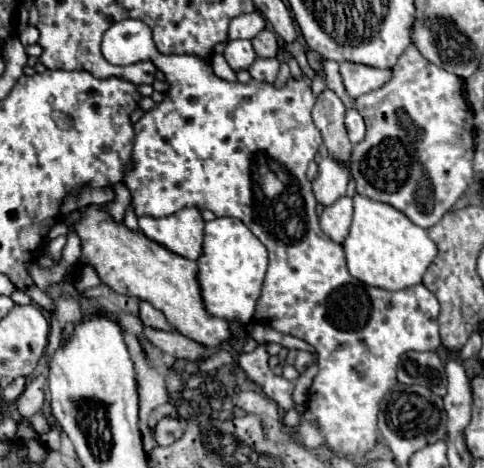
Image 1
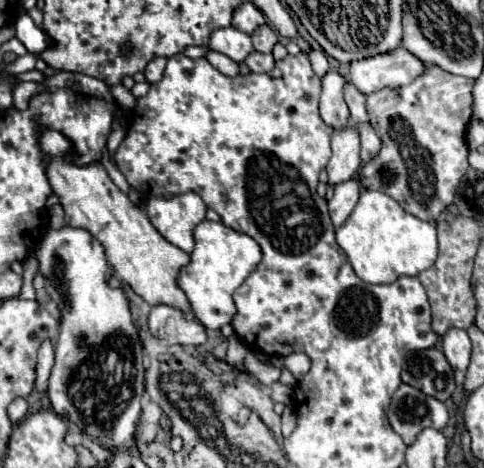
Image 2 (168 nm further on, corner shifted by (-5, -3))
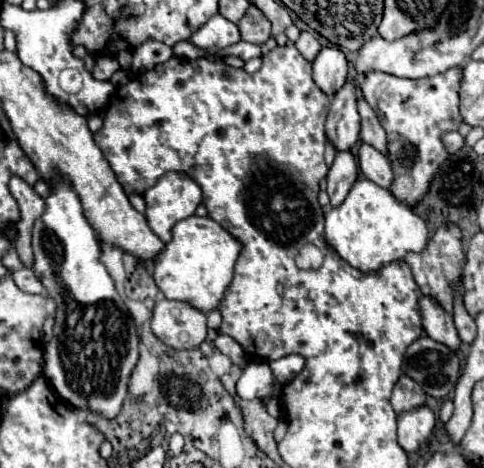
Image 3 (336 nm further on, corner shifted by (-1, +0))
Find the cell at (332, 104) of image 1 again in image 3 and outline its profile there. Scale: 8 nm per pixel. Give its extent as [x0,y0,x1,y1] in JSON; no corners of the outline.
[312,46,348,96]

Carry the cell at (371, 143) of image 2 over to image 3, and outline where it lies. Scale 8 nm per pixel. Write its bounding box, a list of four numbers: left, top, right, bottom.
[358,144,394,188]

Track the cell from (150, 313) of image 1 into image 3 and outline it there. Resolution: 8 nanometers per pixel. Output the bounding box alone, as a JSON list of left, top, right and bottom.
[152,300,206,348]

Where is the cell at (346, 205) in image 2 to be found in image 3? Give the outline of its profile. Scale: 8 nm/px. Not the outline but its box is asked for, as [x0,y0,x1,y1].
[326,150,358,204]

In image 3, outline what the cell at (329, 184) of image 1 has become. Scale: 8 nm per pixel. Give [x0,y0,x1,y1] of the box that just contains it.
[326,80,360,150]

